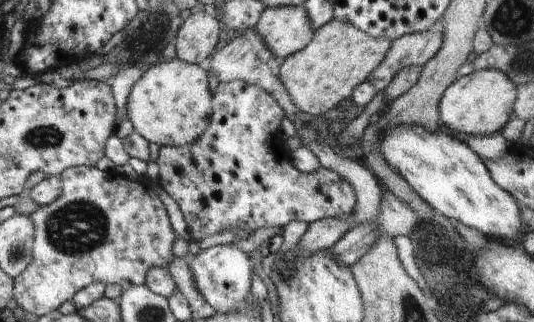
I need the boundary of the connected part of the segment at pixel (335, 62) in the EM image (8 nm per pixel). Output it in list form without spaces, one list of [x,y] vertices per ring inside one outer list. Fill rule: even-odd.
[[[333,19],[314,31],[311,42],[303,50],[281,61],[279,75],[293,105],[301,113],[321,117],[351,97],[357,85],[367,81],[371,71],[385,59],[390,46],[388,40],[368,37],[350,24]]]

